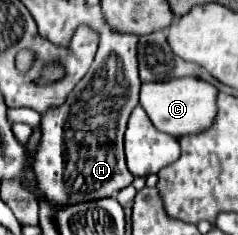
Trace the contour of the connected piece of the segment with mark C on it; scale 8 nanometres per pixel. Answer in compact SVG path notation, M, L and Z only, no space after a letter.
M171 78L167 82L145 82L141 84L139 96L139 104L147 112L149 120L157 126L157 130L167 132L175 138L209 128L217 112L217 88L199 78Z

